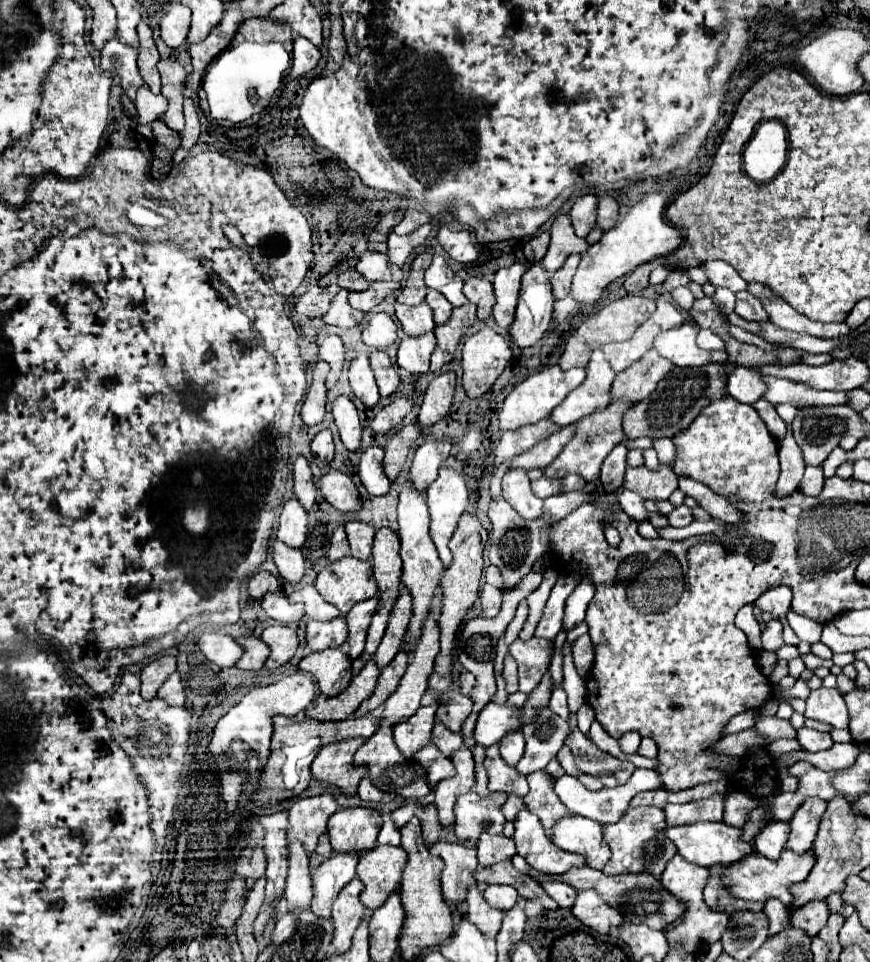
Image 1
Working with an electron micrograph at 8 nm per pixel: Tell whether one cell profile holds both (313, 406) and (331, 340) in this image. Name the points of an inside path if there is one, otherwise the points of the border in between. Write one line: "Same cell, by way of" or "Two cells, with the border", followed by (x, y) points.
Two cells, with the border (327, 387), (325, 382), (329, 373), (328, 365)

